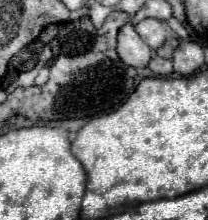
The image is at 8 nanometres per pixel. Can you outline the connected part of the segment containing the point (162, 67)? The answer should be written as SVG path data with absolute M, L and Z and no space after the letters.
M153 57L153 59L149 61L149 69L151 69L155 75L165 77L165 75L171 75L171 73L173 73L173 63L171 63L169 59L163 59L163 57Z

